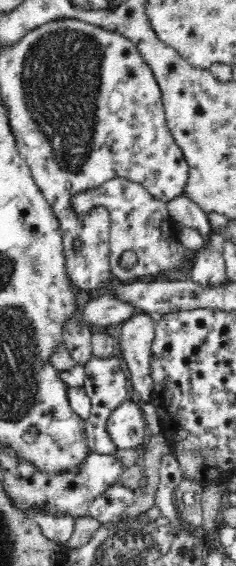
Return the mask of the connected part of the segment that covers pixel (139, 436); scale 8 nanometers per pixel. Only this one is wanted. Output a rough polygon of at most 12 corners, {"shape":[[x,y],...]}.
{"shape":[[132,400],[108,417],[107,431],[121,449],[142,449],[148,437]]}

